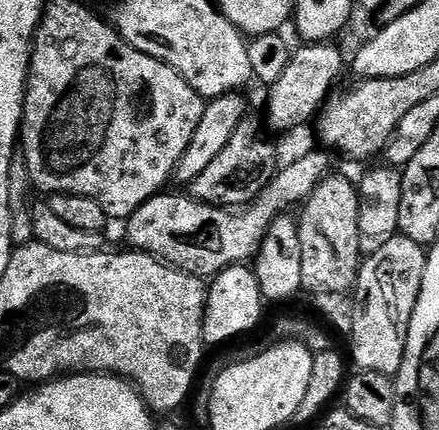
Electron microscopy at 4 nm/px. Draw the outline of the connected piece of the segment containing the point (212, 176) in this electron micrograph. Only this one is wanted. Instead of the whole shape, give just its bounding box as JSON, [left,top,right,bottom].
[189,116,277,208]

